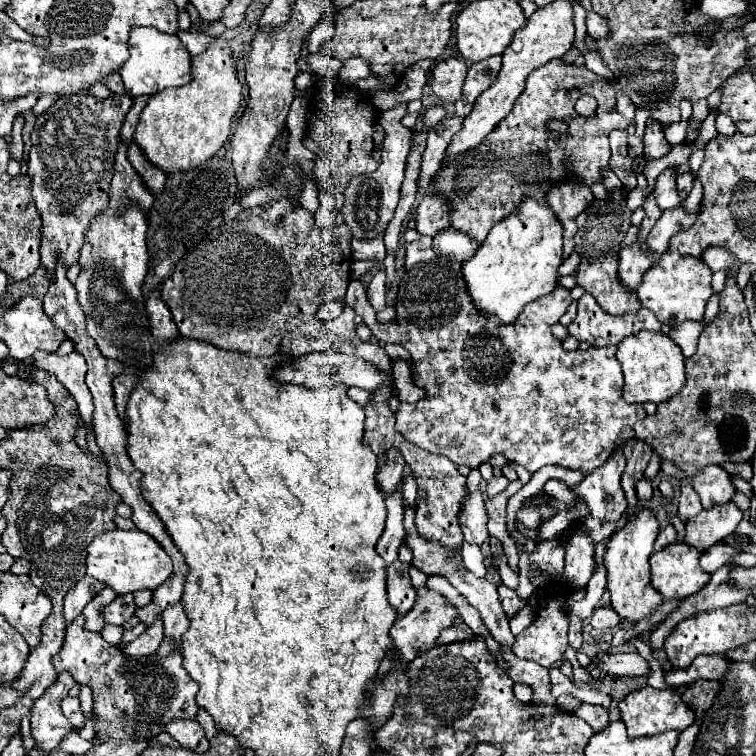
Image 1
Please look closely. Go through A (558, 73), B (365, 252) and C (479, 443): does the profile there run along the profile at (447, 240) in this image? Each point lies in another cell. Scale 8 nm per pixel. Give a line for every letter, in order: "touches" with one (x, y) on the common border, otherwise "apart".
A: touches (466, 233)
B: apart
C: touches (443, 254)

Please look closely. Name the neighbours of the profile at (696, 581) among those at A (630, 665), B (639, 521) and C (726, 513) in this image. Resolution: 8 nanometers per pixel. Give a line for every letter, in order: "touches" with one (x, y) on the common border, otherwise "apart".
A: apart
B: touches (650, 578)
C: touches (692, 546)

